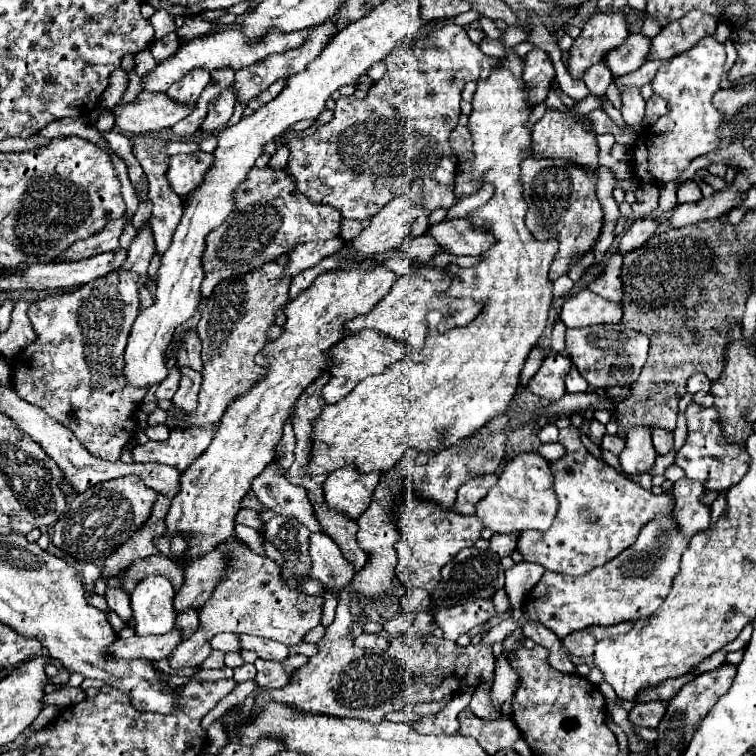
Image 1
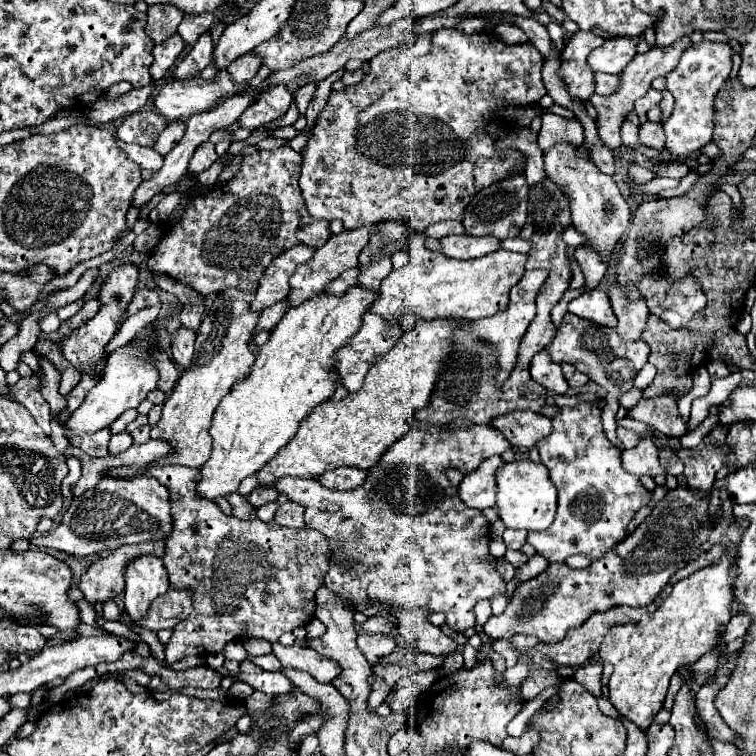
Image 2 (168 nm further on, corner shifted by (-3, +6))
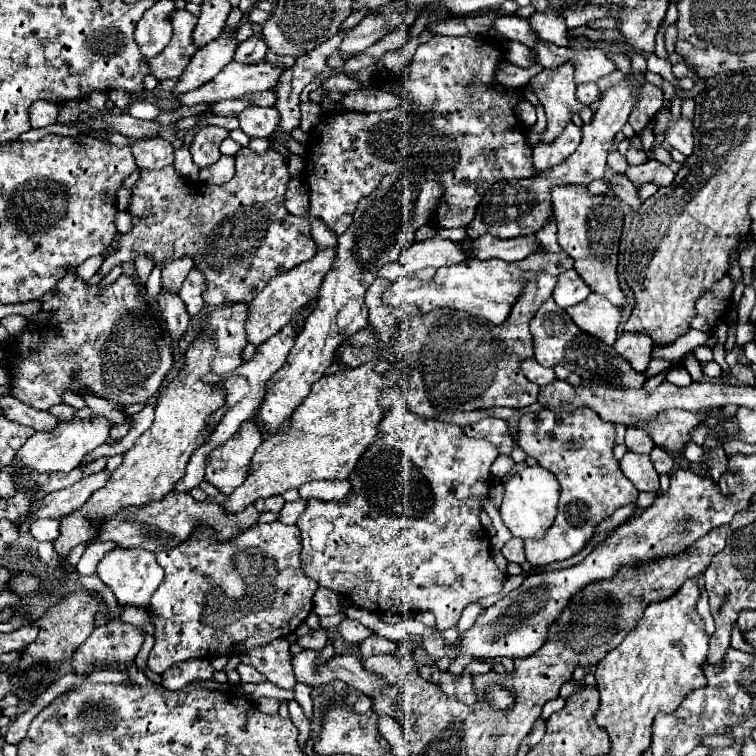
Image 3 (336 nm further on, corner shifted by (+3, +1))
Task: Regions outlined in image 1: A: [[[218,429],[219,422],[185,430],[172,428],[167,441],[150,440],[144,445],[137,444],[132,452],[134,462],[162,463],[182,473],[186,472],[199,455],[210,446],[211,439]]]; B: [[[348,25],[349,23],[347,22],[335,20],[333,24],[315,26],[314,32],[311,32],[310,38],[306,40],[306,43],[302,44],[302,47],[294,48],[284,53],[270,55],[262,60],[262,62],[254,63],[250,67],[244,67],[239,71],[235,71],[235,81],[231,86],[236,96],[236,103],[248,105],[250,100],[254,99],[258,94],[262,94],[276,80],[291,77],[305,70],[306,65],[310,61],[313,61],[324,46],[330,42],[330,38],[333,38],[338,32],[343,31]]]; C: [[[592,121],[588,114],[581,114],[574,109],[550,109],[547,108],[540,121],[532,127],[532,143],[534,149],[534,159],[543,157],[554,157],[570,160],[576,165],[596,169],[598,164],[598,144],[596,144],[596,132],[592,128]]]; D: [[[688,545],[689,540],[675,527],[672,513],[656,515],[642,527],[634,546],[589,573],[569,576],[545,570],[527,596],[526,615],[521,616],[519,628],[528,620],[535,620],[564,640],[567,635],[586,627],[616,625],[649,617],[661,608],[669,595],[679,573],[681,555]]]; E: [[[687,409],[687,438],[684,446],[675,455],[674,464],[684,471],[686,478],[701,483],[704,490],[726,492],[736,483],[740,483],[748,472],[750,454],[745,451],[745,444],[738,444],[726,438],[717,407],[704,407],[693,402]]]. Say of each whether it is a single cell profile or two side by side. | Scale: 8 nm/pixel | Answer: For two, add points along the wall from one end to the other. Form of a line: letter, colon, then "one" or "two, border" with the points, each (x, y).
A: one
B: one
C: one
D: one
E: one

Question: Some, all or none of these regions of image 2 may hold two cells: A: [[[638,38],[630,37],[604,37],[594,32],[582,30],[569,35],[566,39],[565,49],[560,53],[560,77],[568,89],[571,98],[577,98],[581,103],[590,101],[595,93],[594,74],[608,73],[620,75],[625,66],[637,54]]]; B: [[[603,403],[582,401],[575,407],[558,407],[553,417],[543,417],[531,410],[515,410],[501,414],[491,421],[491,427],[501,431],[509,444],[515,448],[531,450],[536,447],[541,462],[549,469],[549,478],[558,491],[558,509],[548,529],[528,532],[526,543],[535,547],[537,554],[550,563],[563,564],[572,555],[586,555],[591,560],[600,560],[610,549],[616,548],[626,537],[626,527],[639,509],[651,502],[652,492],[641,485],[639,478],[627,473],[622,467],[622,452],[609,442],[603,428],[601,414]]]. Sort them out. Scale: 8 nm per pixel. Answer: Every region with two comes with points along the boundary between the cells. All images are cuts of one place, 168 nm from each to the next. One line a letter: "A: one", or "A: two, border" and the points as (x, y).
A: two, border (606, 37), (587, 56), (588, 67), (594, 73)
B: two, border (550, 419), (551, 431), (535, 446)

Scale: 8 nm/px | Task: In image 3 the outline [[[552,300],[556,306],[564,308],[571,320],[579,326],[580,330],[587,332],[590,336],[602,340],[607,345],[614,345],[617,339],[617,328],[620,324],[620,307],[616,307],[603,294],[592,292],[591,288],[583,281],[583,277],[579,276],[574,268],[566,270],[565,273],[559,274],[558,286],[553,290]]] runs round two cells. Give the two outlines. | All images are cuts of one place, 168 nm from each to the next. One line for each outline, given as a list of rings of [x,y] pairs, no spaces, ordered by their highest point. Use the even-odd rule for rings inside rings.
[[[574,268],[566,270],[559,274],[558,286],[553,290],[552,300],[556,306],[566,309],[568,306],[574,306],[579,302],[584,302],[592,294],[591,288],[583,281]]]
[[[592,292],[584,302],[568,306],[566,311],[580,330],[607,345],[614,345],[622,316],[620,307],[613,305],[603,294]]]

